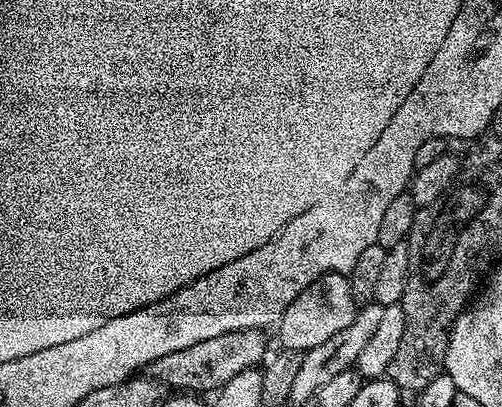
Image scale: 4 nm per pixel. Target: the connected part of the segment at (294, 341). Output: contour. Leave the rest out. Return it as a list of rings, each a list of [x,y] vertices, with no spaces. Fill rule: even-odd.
[[[325,273],[311,287],[307,287],[283,311],[280,321],[276,322],[275,330],[281,336],[280,344],[286,349],[306,350],[319,347],[326,339],[331,339],[343,327],[348,327],[355,319],[359,308],[357,296],[353,294],[348,276],[344,273]]]

